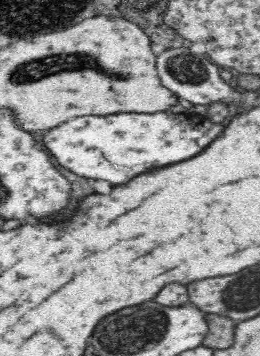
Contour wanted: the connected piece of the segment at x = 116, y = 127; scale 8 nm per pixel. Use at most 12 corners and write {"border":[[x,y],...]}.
{"border":[[199,115],[75,117],[43,145],[77,175],[125,183],[197,155]]}

